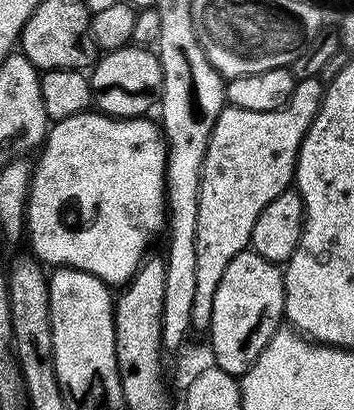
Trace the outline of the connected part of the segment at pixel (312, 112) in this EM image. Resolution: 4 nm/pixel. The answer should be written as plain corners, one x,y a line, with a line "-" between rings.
317,77
300,78
293,86
291,99
287,99
287,103
275,111
247,111
229,105
215,119
215,127
209,136
203,159
201,190
197,196
197,290
193,304
194,326
208,326
215,287
219,279
223,279
223,271
227,271
227,263
231,263
235,255
250,248
251,231
255,227
255,219
259,219
259,211
263,211
263,207
267,207
271,199
275,199
294,184
297,151
319,111
321,98
326,91
326,86
319,82

